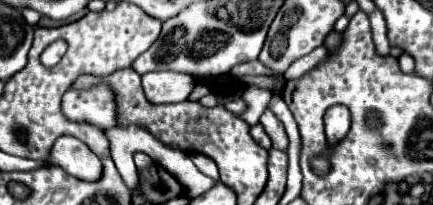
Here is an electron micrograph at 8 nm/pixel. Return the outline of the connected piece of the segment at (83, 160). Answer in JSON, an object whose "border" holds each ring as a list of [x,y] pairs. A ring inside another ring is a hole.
{"border":[[[60,137],[58,139],[58,143],[54,145],[54,151],[52,151],[52,163],[62,165],[62,169],[66,173],[70,173],[72,177],[78,177],[82,181],[96,181],[102,173],[100,159],[90,151],[90,147],[86,147],[86,143],[82,143],[76,137]]]}

